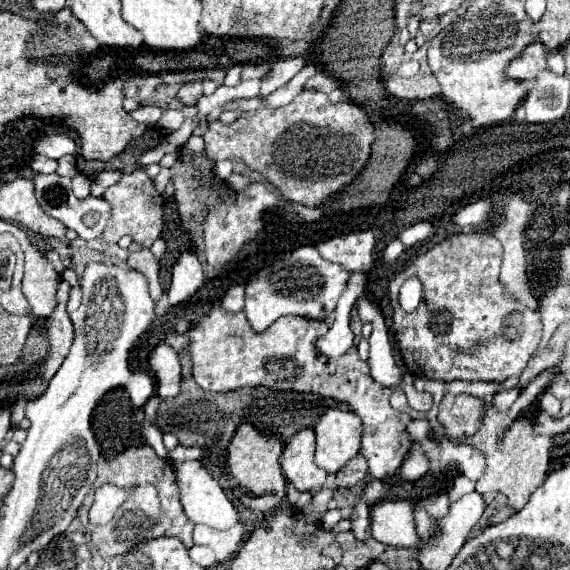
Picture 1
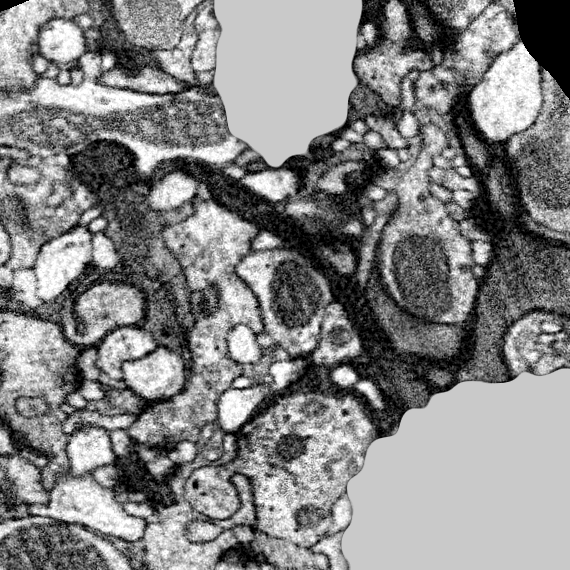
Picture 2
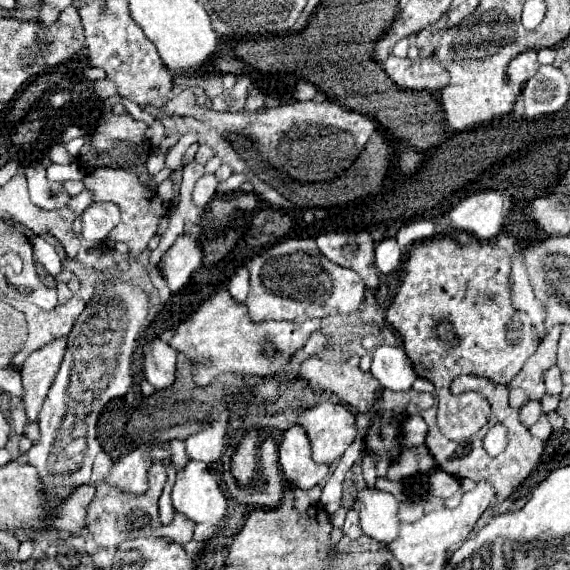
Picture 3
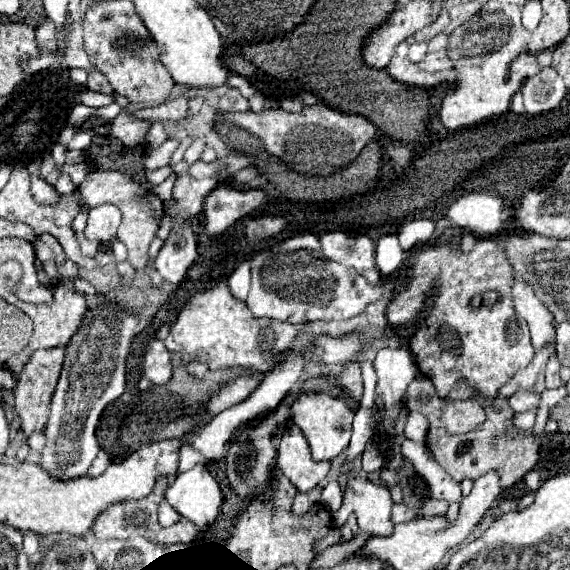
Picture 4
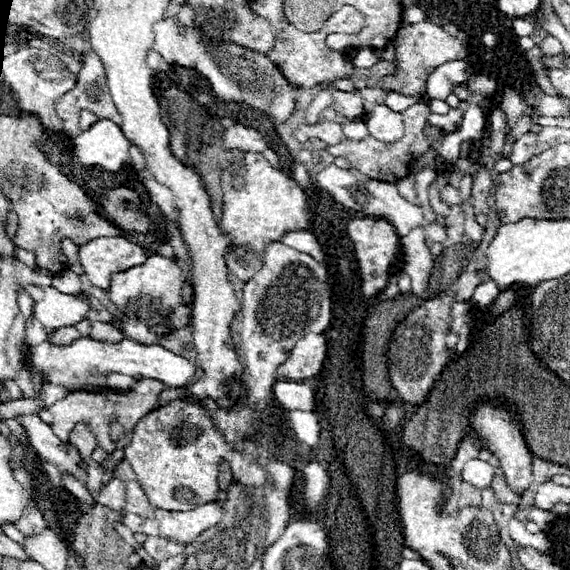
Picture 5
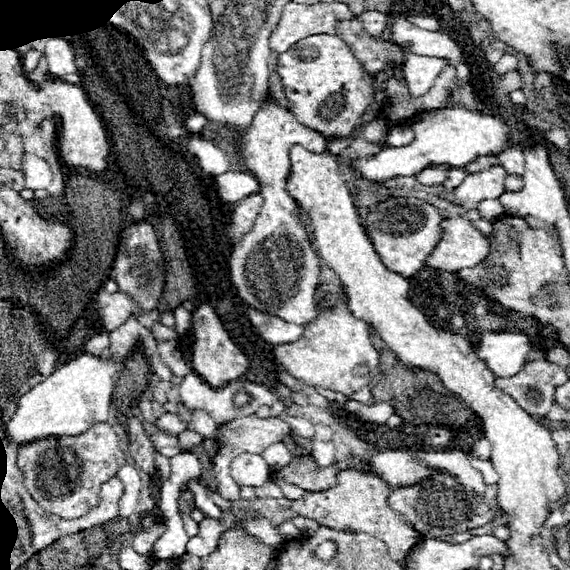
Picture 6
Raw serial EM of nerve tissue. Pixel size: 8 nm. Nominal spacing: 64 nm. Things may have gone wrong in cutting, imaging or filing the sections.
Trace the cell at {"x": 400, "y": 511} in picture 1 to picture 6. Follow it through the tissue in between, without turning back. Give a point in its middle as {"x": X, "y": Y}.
{"x": 490, "y": 182}

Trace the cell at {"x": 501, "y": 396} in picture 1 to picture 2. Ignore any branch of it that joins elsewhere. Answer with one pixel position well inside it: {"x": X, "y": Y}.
{"x": 244, "y": 534}

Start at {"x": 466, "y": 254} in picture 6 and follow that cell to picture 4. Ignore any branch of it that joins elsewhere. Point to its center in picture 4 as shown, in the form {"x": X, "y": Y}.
{"x": 294, "y": 457}

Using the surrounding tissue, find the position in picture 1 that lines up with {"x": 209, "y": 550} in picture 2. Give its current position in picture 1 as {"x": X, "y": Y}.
{"x": 517, "y": 434}

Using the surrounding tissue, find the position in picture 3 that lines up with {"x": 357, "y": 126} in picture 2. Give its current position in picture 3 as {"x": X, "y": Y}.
{"x": 154, "y": 170}

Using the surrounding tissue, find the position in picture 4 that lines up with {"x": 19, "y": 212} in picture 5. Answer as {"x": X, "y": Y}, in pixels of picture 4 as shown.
{"x": 276, "y": 561}

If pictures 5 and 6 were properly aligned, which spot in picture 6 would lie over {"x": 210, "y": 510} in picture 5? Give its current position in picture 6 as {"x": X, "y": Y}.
{"x": 275, "y": 48}

